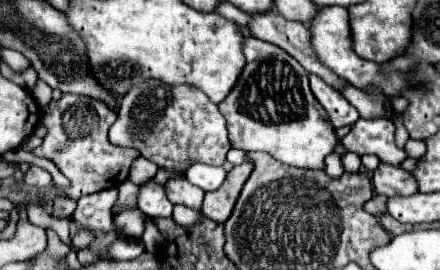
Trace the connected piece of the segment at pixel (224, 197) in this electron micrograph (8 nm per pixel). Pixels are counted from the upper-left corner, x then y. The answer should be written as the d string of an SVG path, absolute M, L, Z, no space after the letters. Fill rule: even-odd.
M248 161L242 165L236 165L226 175L220 189L206 193L204 203L202 203L202 213L216 223L224 223L228 219L228 215L232 215L232 207L236 205L240 187L246 183L250 171L252 171L252 163L248 163Z

